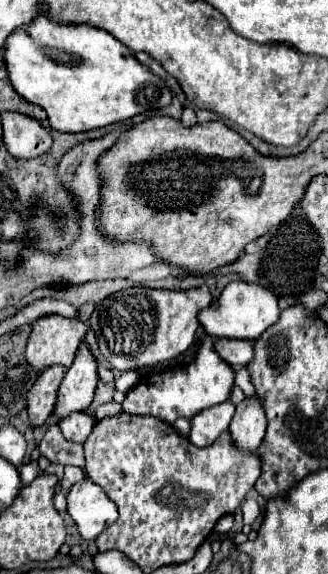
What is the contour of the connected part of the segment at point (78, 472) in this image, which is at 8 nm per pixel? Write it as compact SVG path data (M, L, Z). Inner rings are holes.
M69 466L69 468L65 468L65 476L63 476L63 480L61 480L61 488L63 488L63 490L69 490L73 484L81 482L83 478L85 478L85 472L83 472L81 468Z

